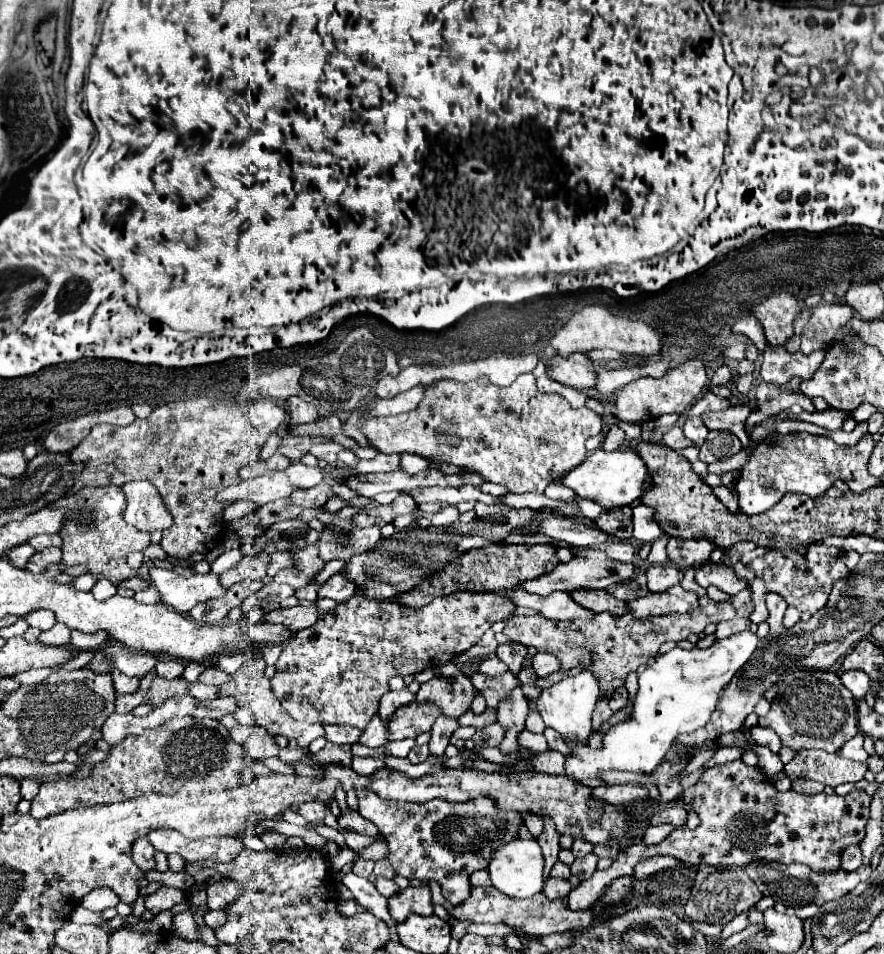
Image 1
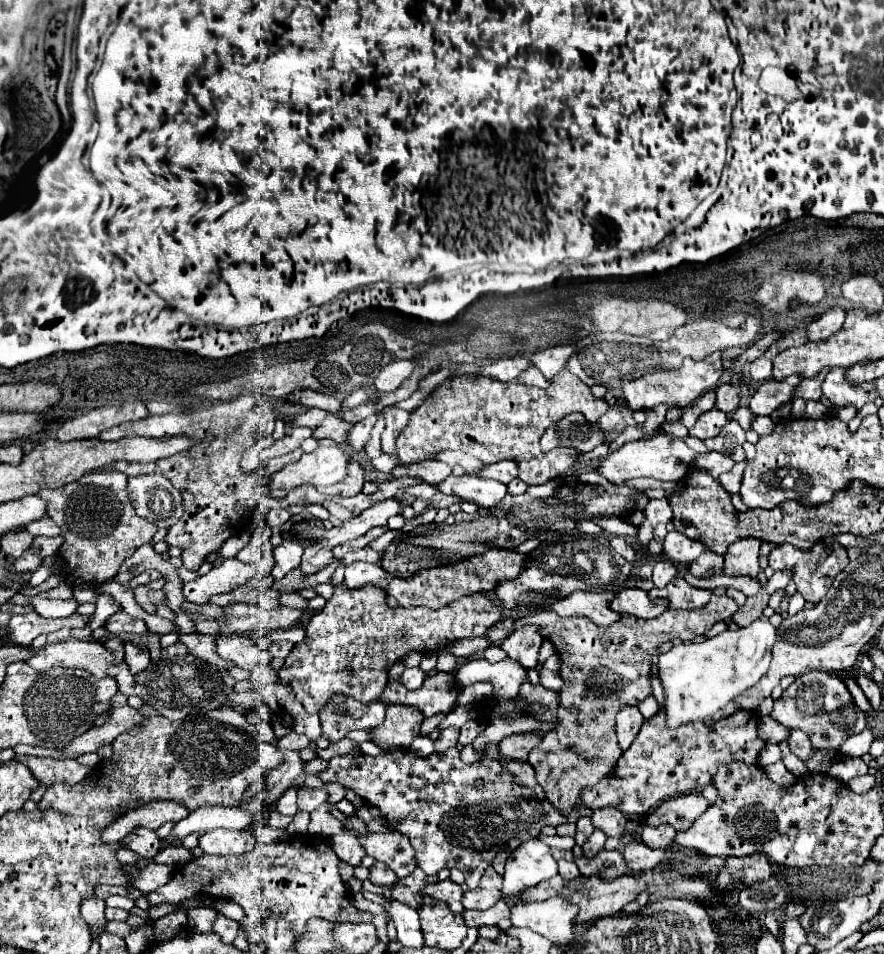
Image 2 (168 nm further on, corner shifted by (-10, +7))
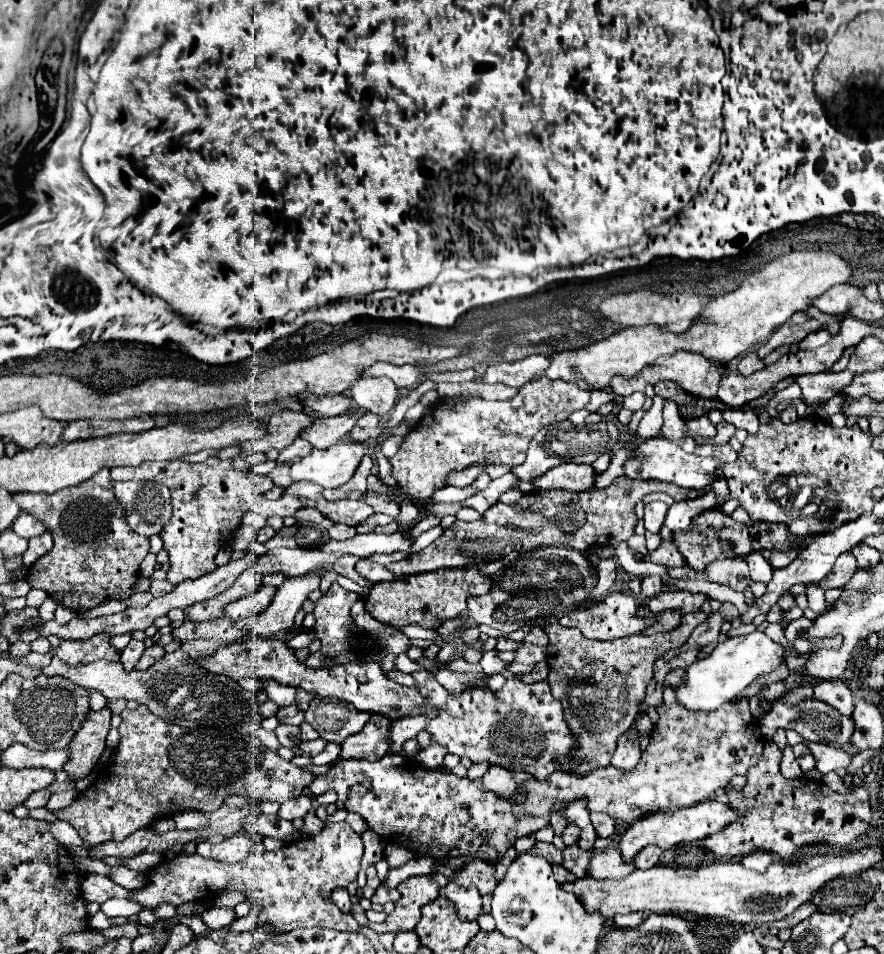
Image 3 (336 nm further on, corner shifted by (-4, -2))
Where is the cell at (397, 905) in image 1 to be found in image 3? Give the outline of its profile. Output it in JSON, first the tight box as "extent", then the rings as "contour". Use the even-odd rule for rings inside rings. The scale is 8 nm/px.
{"extent":[441,882,481,920],"contour":[[[449,882],[445,888],[441,888],[441,894],[455,900],[455,906],[457,906],[461,920],[477,920],[479,918],[479,914],[481,914],[481,894],[477,892],[475,886],[463,888],[463,886],[457,886],[455,882]]]}

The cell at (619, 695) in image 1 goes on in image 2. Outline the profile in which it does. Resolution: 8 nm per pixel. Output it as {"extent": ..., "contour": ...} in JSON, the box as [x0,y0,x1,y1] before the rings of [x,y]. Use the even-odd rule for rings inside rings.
{"extent":[617,705,645,751],"contour":[[[637,705],[621,707],[621,711],[617,715],[617,737],[619,737],[619,745],[623,751],[627,751],[629,745],[633,743],[633,739],[637,737],[643,721],[645,721],[645,717],[641,715]]]}

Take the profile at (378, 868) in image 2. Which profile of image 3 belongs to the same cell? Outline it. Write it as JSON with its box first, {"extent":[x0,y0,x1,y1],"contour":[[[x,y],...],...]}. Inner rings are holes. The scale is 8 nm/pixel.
{"extent":[371,886,399,904],"contour":[[[379,886],[375,896],[371,898],[373,904],[387,904],[387,902],[397,902],[397,900],[399,900],[399,890],[387,890],[383,886]]]}

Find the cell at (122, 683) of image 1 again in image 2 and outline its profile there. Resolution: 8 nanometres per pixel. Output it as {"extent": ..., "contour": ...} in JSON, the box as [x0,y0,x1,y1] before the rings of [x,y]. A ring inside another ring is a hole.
{"extent":[125,643,151,675],"contour":[[[125,643],[125,663],[127,663],[129,671],[133,671],[133,675],[137,675],[143,669],[147,669],[147,665],[151,663],[149,651],[135,647],[133,643]]]}

